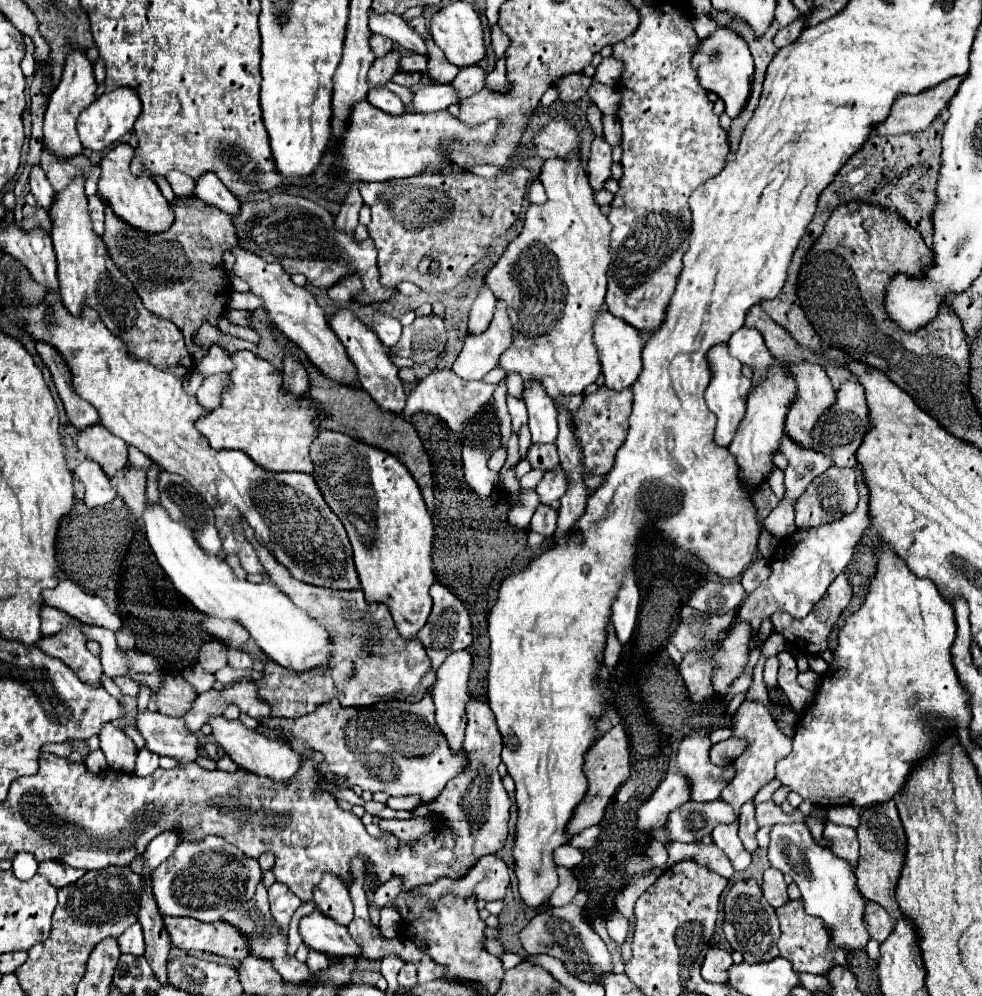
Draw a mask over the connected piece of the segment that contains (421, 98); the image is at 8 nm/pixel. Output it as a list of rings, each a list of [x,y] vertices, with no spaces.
[[[427,84],[417,90],[413,104],[419,112],[441,112],[447,110],[451,104],[459,104],[459,96],[455,94],[451,84]]]

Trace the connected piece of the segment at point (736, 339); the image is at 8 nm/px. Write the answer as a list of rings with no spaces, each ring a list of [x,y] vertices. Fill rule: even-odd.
[[[749,326],[739,328],[731,336],[729,352],[731,352],[731,356],[739,358],[743,364],[749,364],[753,368],[753,374],[755,374],[753,380],[755,382],[765,378],[763,372],[765,372],[767,364],[771,364],[771,360],[773,360],[771,352],[765,346],[763,336],[755,328],[749,328]]]

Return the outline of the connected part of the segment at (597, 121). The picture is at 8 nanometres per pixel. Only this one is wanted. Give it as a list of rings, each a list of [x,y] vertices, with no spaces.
[[[591,106],[591,108],[589,108],[589,114],[587,114],[587,120],[589,120],[589,124],[593,126],[593,130],[595,130],[596,137],[604,136],[601,118],[602,118],[602,113],[599,112],[599,108]]]

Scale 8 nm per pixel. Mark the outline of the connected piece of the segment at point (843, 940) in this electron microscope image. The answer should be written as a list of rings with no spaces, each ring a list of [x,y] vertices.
[[[777,824],[771,830],[769,862],[783,874],[789,874],[801,890],[801,900],[811,916],[823,920],[831,930],[831,946],[845,952],[857,952],[871,940],[865,922],[865,898],[855,886],[855,866],[849,860],[835,856],[829,848],[815,844],[805,824]]]

